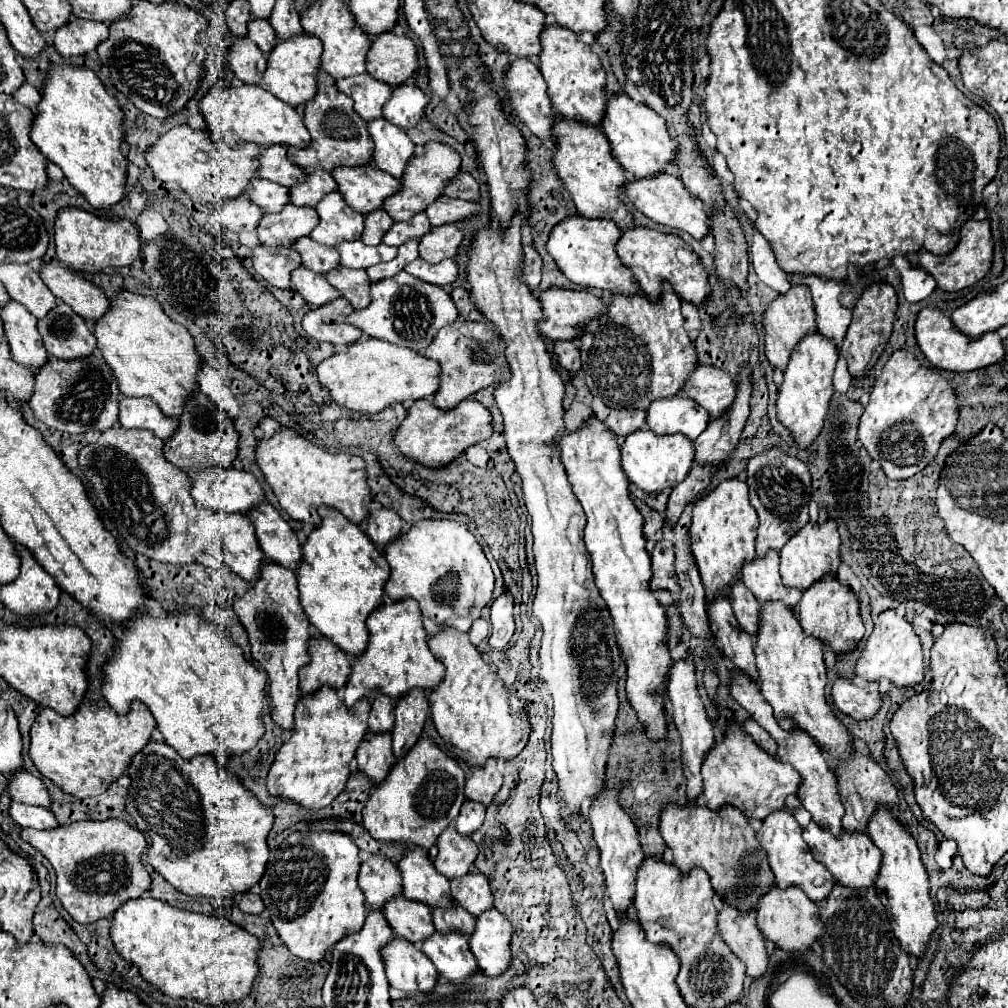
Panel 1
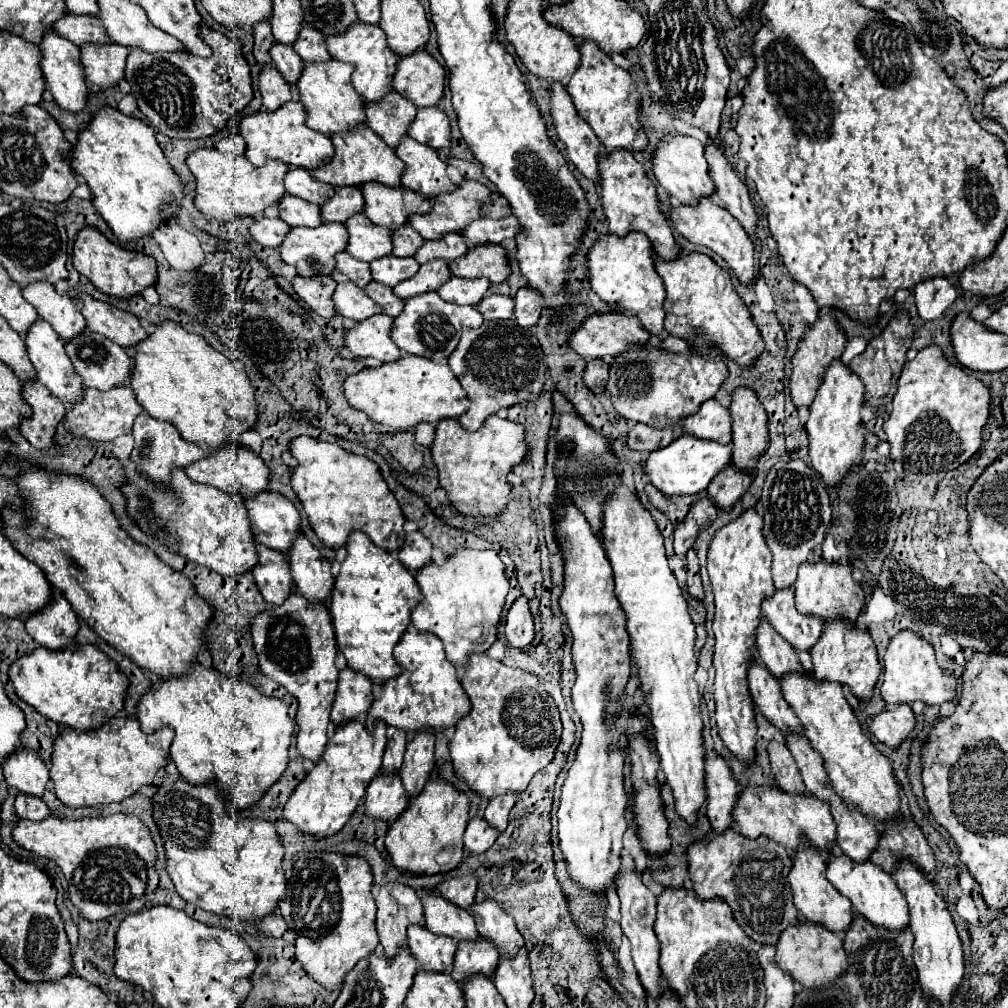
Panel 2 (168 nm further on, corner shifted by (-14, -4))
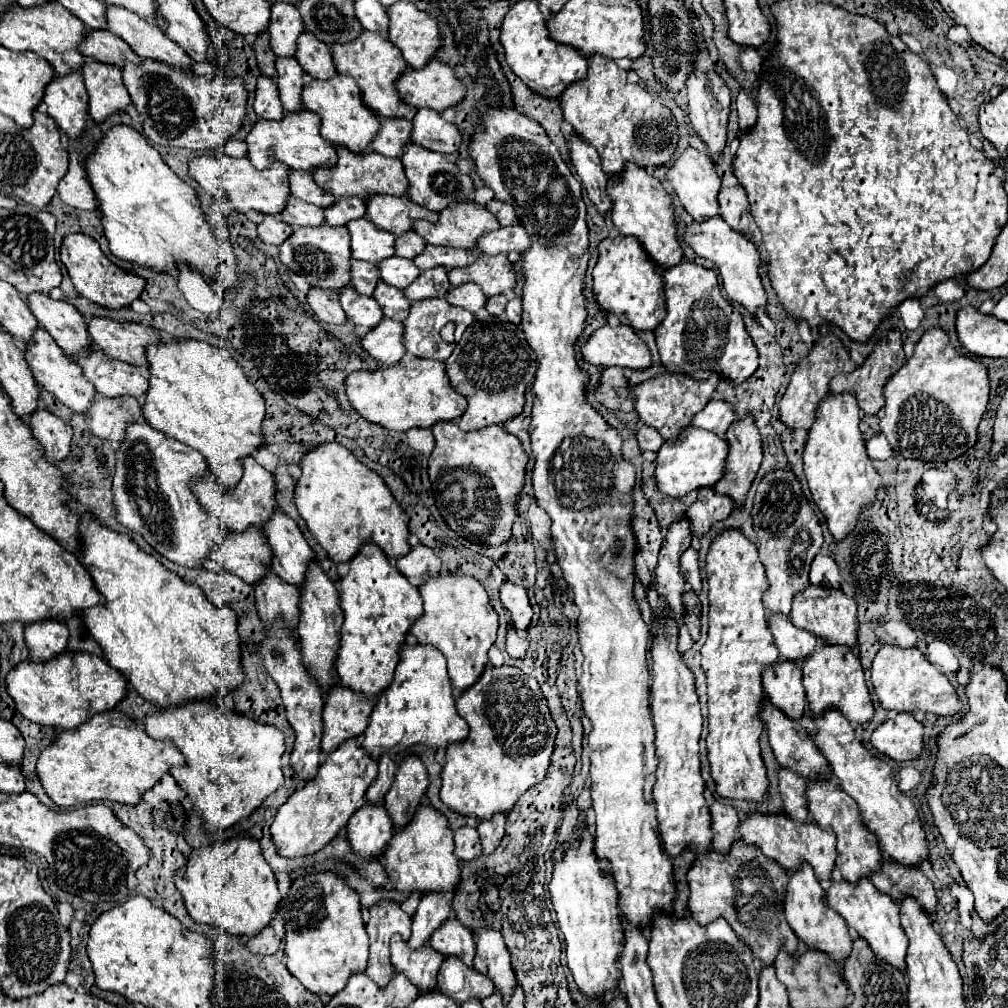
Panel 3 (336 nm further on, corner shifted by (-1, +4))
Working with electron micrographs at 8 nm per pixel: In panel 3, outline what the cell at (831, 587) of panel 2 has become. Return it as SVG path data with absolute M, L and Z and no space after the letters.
M809 586L805 592L795 594L791 622L797 628L803 628L819 636L827 644L837 644L837 646L847 646L847 648L857 646L857 634L859 634L857 604L849 596L845 596L843 590L833 590L829 586Z

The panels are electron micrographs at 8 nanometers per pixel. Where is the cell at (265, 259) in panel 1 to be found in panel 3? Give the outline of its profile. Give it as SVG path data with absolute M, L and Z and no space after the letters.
M313 288L307 296L307 302L321 322L329 322L329 324L345 324L347 322L347 314L343 312L343 308L339 304L337 292Z

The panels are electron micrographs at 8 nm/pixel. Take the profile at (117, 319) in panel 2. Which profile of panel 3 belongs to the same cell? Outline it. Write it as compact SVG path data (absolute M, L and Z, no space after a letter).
M89 318L89 334L93 344L99 346L105 356L123 360L135 366L149 366L145 350L149 344L161 344L161 336L147 324L115 322L107 318Z

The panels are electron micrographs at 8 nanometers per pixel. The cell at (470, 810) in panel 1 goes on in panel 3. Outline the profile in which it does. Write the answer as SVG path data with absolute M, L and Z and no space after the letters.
M463 826L455 832L455 856L463 862L471 862L471 860L481 856L479 834L475 828Z

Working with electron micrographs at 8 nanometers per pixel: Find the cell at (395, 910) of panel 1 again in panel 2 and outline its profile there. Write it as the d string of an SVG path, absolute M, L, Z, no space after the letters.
M412 924L408 928L408 948L424 970L446 970L454 960L456 944L448 936L436 936L426 926Z

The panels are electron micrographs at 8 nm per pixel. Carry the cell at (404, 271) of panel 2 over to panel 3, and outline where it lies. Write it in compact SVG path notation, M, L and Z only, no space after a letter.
M391 256L391 258L383 260L379 264L379 272L381 272L383 282L397 286L399 290L407 288L407 284L417 280L417 276L421 274L421 270L413 264L413 260L403 260L399 256Z

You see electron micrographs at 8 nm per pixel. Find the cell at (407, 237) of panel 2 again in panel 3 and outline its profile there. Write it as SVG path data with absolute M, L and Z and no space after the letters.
M415 230L399 236L397 238L397 246L395 246L397 256L409 258L409 260L413 260L415 256L419 256L419 252L423 252L423 248L425 248L425 242L423 242L421 236L415 234Z

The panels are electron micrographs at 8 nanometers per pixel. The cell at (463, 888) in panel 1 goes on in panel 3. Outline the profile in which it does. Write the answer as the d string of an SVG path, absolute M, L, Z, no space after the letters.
M477 930L475 934L477 954L475 954L475 970L483 972L495 988L501 992L503 1002L511 1000L511 992L515 990L515 974L509 964L509 950L505 948L503 938L495 930Z

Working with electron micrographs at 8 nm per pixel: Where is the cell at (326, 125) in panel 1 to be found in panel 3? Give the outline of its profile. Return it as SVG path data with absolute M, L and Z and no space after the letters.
M337 148L339 162L337 168L319 168L315 170L313 178L315 182L325 190L331 192L337 200L345 196L359 196L369 198L375 194L391 194L391 196L407 196L407 178L403 172L403 164L397 158L387 158L377 152L371 152L367 156L357 156L349 152L347 148Z

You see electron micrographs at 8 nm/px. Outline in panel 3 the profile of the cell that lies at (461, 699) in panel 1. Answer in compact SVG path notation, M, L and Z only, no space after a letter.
M501 666L501 668L485 668L479 682L461 692L455 704L459 716L469 724L471 732L465 742L451 744L445 752L447 762L441 772L443 778L441 800L453 812L461 816L475 816L479 822L489 820L497 812L509 814L515 802L521 798L521 794L539 784L547 776L547 770L551 766L551 752L557 728L549 714L547 700L535 678L527 676L519 668Z

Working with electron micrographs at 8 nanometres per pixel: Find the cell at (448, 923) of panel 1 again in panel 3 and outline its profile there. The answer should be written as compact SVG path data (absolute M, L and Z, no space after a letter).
M447 956L439 970L439 992L463 1004L471 998L487 998L495 992L493 982L479 974L475 968L467 968L457 956Z

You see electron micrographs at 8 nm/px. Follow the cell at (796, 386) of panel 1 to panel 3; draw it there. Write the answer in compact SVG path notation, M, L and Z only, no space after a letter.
M829 394L819 404L817 420L809 430L809 440L803 452L803 468L813 502L823 512L827 528L837 542L845 540L855 530L863 510L875 502L881 488L881 476L867 456L865 440L859 430L859 412L855 396Z

